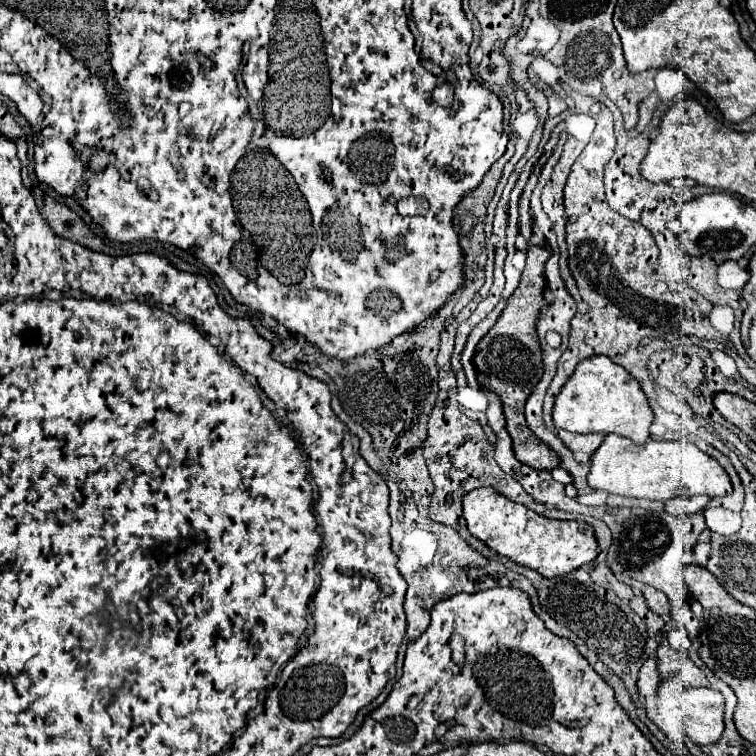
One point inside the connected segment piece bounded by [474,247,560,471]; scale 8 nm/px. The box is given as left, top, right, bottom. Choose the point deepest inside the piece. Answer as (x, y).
(508, 359)

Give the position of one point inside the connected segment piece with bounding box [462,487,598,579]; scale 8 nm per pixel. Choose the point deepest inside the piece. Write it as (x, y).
(552, 548)

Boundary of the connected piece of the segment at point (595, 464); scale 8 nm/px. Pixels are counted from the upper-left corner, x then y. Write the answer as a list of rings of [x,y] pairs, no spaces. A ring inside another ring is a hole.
[[[606,435],[598,451],[592,455],[592,467],[588,473],[588,485],[592,489],[604,489],[614,495],[626,497],[644,497],[654,501],[668,501],[670,497],[682,495],[726,495],[732,493],[732,483],[726,471],[702,453],[694,443],[682,439],[678,441],[648,441],[644,445],[636,445],[620,435]]]

